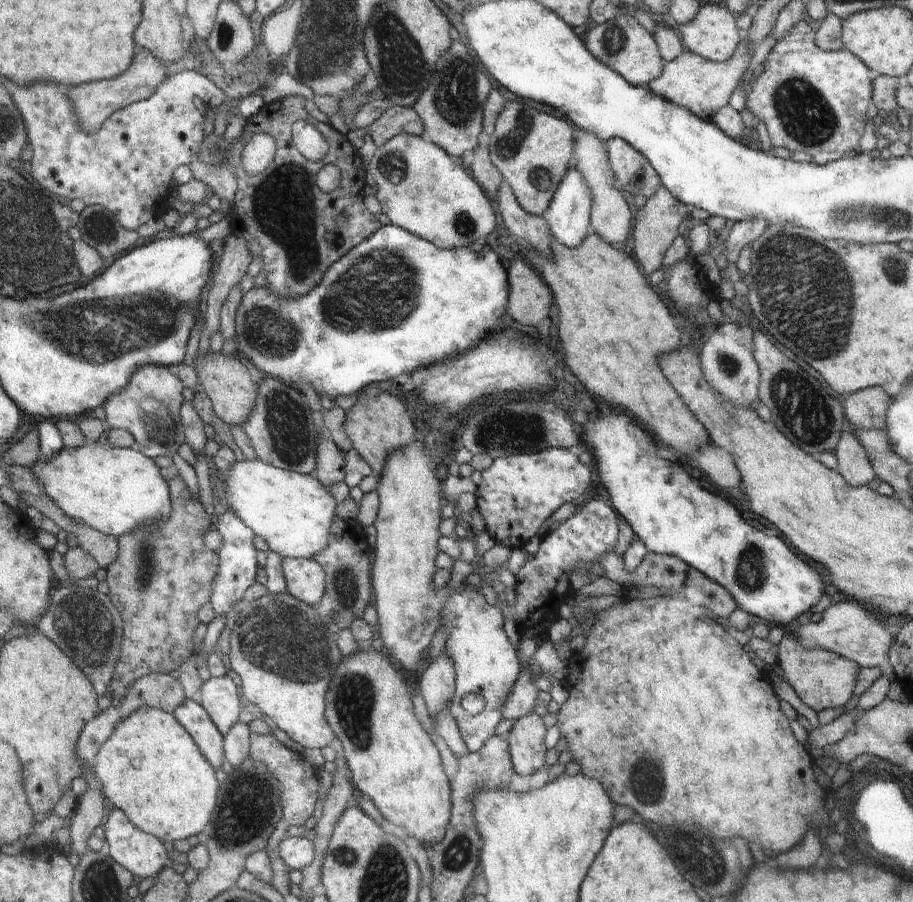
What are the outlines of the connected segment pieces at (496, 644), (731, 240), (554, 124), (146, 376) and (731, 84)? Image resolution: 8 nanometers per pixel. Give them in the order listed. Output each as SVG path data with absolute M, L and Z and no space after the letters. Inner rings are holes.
M462 582L450 596L442 608L442 628L446 628L448 637L444 652L450 656L454 664L455 691L450 701L449 711L457 720L469 752L477 751L486 744L490 736L496 732L496 726L502 718L502 706L508 700L517 678L520 676L520 664L516 660L516 652L510 646L504 634L502 614L496 606L490 606L478 590ZM465 694L478 694L486 702L482 712L472 715L462 709L460 701Z
M744 220L736 222L724 243L724 254L728 264L736 264L743 248L754 242L770 224L766 220Z
M506 100L504 108L500 108L486 147L492 164L502 174L504 182L513 189L518 204L526 212L540 216L548 210L562 178L568 172L568 162L572 158L572 138L572 130L562 118L536 112L524 102Z
M146 364L136 370L130 384L114 394L105 404L106 420L112 429L130 430L137 438L141 451L149 457L168 456L176 458L182 446L187 442L186 426L182 418L184 400L184 382L170 372L169 366Z
M745 37L742 38L742 44L738 46L738 50L733 52L733 56L724 62L706 60L705 57L685 50L678 58L667 61L662 76L648 83L646 87L650 88L650 92L662 96L664 100L670 100L672 104L688 108L690 112L694 112L694 116L711 121L721 108L729 104L730 96L743 82L742 78L752 56L754 56L754 44L750 44Z

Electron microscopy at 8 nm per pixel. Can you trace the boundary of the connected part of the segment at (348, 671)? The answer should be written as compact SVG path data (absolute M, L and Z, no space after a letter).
M361 645L360 649L356 650L356 654L348 656L348 658L342 656L340 666L336 668L334 676L330 679L330 690L326 692L328 696L325 698L326 720L330 728L333 728L334 734L338 736L338 748L341 755L344 757L344 761L348 762L348 768L350 772L352 772L352 780L356 788L358 788L358 792L362 795L370 796L374 806L380 810L380 814L382 814L388 822L392 822L394 826L404 828L407 834L414 836L418 842L422 842L424 847L430 846L430 844L436 844L436 842L442 840L442 836L445 836L446 828L449 826L448 820L450 820L450 788L448 788L448 780L446 780L446 776L444 776L444 768L442 768L440 754L436 752L436 746L432 744L430 736L426 734L426 730L420 726L420 722L416 720L416 716L414 716L412 710L410 710L410 690L412 690L412 686L408 686L408 682L402 678L402 676L406 676L406 674L404 674L400 668L394 670L394 668L382 658L383 655L381 652L377 650L367 650L364 647L365 645Z

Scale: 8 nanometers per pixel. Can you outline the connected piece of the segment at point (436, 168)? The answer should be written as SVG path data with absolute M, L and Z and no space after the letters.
M404 133L393 136L384 146L376 149L366 174L374 176L376 184L372 192L378 199L382 212L390 218L391 223L430 241L438 248L450 250L469 247L472 242L476 242L482 236L488 236L496 228L492 206L488 202L488 196L486 194L482 196L482 190L476 184L477 180L468 176L464 172L464 167L454 162L445 149L423 136Z

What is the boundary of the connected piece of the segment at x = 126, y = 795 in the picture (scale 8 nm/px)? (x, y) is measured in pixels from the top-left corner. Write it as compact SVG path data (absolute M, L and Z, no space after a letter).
M144 706L126 716L114 736L102 745L94 768L104 784L107 797L144 832L160 840L177 843L209 830L221 794L217 768L206 758L197 740L175 713Z

